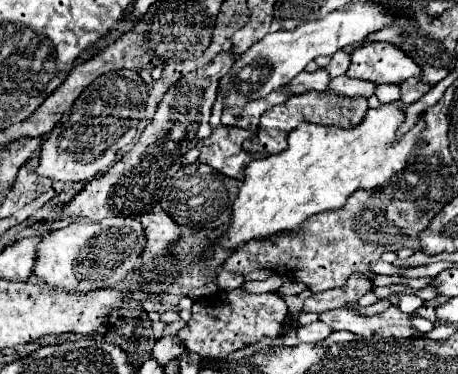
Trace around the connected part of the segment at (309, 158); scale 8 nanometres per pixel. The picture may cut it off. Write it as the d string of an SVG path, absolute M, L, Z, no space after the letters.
M383 104L379 108L369 108L363 122L359 126L353 128L337 128L337 126L319 126L313 122L303 122L299 124L295 130L291 130L291 134L287 136L287 150L275 154L275 156L267 156L261 160L253 160L247 168L245 168L245 180L243 186L239 190L239 196L233 204L233 218L229 228L225 230L225 234L213 242L213 252L209 254L209 268L217 268L223 264L223 260L229 254L223 254L225 250L233 250L239 244L249 242L251 238L255 240L263 240L269 238L271 234L279 234L279 232L289 232L289 230L301 230L301 224L305 218L323 212L323 210L337 210L345 204L347 196L351 192L355 192L357 188L377 188L381 186L385 180L389 180L395 172L403 170L407 158L411 158L411 154L415 154L415 150L419 150L419 146L423 146L423 126L425 126L425 116L419 116L417 124L405 132L401 138L397 136L399 126L405 122L405 110L395 106L395 104Z

